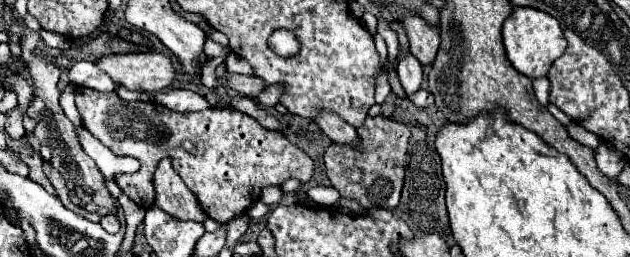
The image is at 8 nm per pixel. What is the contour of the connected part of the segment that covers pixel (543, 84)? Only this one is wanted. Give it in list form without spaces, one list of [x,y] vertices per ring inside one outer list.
[[[539,78],[533,82],[533,90],[535,90],[535,96],[537,100],[543,104],[543,106],[549,106],[549,92],[551,92],[551,82],[549,78]]]

